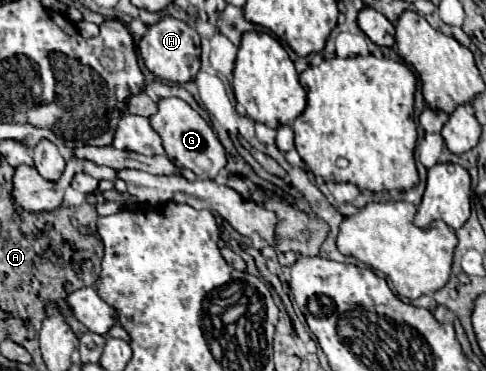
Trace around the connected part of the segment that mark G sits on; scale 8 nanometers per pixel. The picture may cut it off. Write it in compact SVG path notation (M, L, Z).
M178 98L158 100L158 114L150 118L150 124L162 136L166 154L172 160L176 160L180 166L192 170L196 176L206 174L208 178L216 178L220 170L226 166L226 148L222 146L220 138L216 136L212 126L184 100L178 100Z

